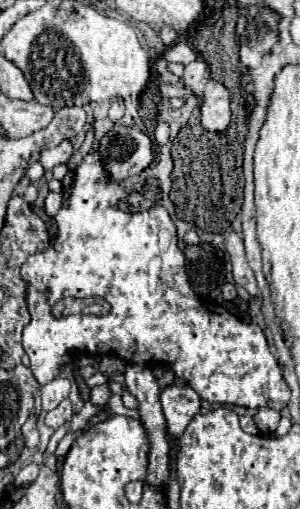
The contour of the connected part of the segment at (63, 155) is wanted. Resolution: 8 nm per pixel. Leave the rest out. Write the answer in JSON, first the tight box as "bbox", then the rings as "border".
{"bbox":[40,140,74,170],"border":[[[64,140],[64,142],[58,144],[56,148],[52,148],[52,150],[44,150],[42,156],[40,156],[40,162],[42,162],[44,170],[52,170],[54,166],[68,164],[72,152],[74,152],[74,148],[72,148],[70,140]]]}

